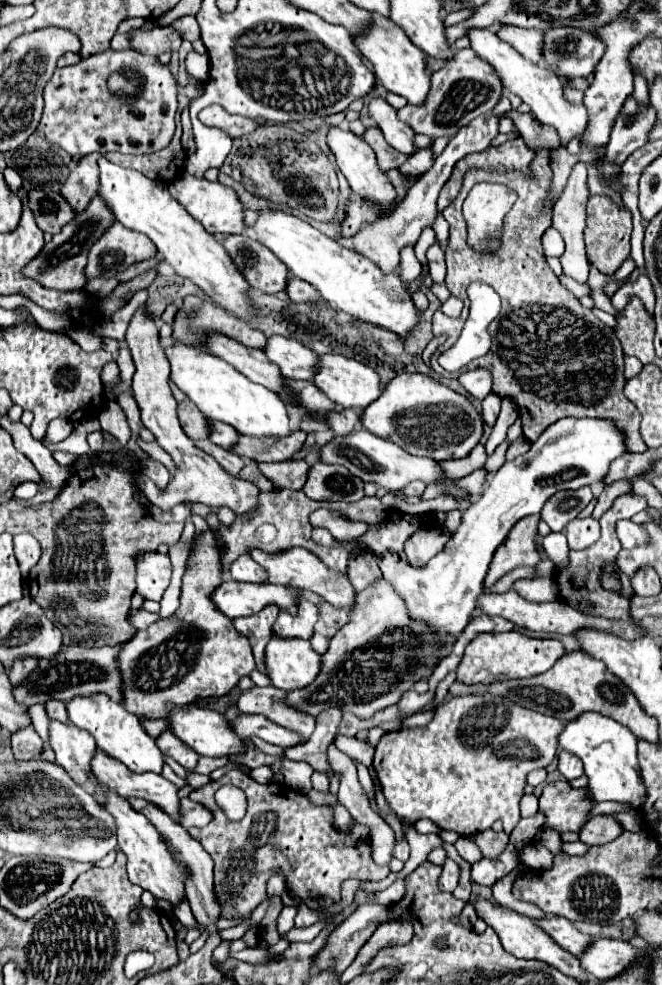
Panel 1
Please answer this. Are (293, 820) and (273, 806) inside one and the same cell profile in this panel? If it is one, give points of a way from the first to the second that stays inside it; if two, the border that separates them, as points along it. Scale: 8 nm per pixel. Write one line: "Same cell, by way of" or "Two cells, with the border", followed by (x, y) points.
Same cell, by way of (289, 827), (281, 815)

